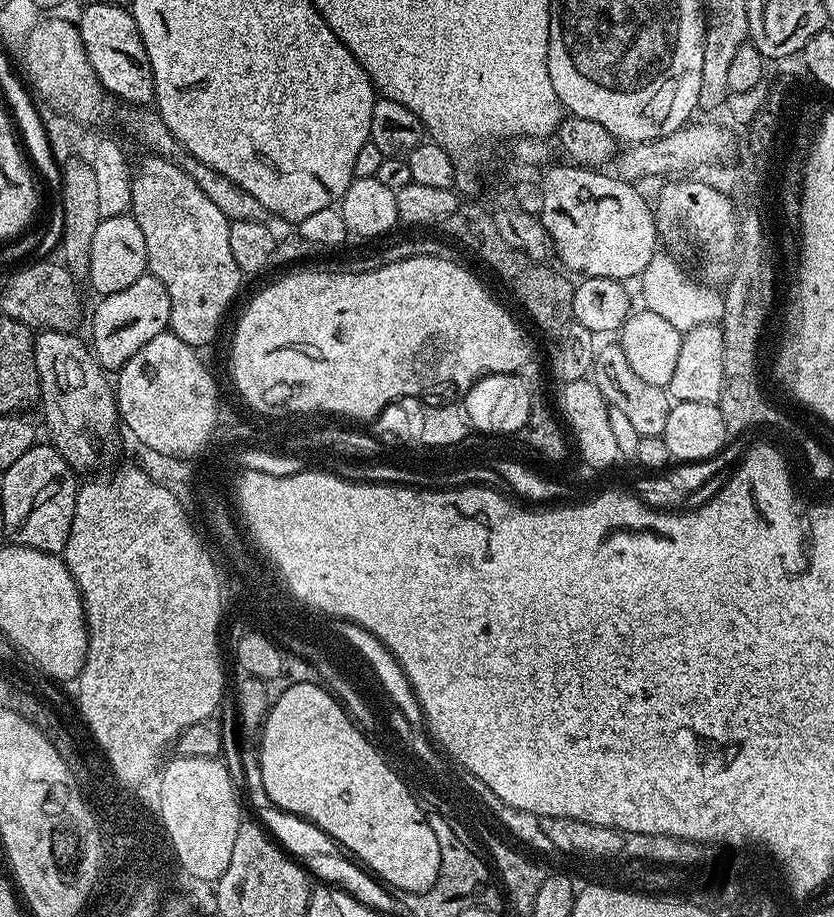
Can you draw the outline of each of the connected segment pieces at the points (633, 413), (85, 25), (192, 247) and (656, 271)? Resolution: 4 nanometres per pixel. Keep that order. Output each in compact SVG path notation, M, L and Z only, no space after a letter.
M612 342L599 349L596 360L592 364L590 373L592 383L598 386L602 398L606 398L608 407L618 407L626 415L627 420L641 436L661 436L666 430L666 418L670 407L670 397L665 389L658 386L650 386L639 374L634 374L626 354L620 348L619 343Z
M102 2L88 4L85 6L80 20L78 19L78 27L84 49L90 58L90 66L100 80L100 87L117 101L125 100L128 104L144 104L140 106L151 105L156 98L154 74L150 70L150 58L146 54L146 46L138 34L138 26L134 22L131 11L128 8L106 6Z
M155 154L145 155L145 160L140 165L135 165L134 175L132 178L132 207L130 214L138 222L138 227L142 229L142 234L146 237L146 258L148 259L148 272L158 278L158 282L162 282L162 286L166 288L166 294L170 296L170 318L168 319L168 328L178 338L182 338L182 342L186 342L191 348L197 350L203 349L203 344L208 344L216 336L216 331L220 328L220 323L224 320L224 315L228 312L228 307L232 304L232 299L236 296L236 291L240 288L240 279L242 273L238 262L234 262L234 254L230 250L230 221L226 218L226 214L222 214L222 210L218 210L218 206L214 206L214 202L210 202L210 198L206 198L206 194L202 194L202 189L198 187L198 182L194 182L194 178L190 178L190 174L186 174L172 160L167 160Z
M658 252L652 256L649 265L638 280L643 307L647 311L661 315L681 334L693 329L694 326L721 323L725 312L723 295L718 290L716 292L692 280L675 260L677 259L673 255L666 252Z

